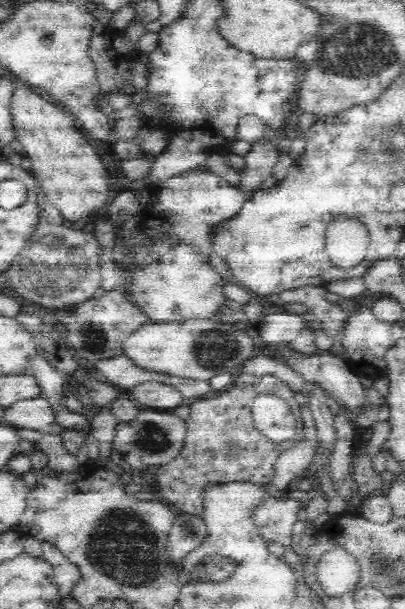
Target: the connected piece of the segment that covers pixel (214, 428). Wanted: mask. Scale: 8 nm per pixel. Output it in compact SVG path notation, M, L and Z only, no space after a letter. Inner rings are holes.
M237 372L229 387L213 393L210 397L190 401L188 404L191 414L186 420L186 436L181 453L165 466L158 466L156 471L156 478L160 489L159 496L165 503L174 505L177 512L201 516L203 511L201 492L209 484L239 481L251 482L259 486L268 484L272 481L274 463L278 455L286 449L293 447L300 440L301 433L303 433L303 418L301 418L301 412L299 412L300 407L297 401L295 401L295 391L284 381L275 377L275 375L269 374L257 377ZM261 394L276 395L289 405L291 414L293 414L296 422L296 434L291 439L283 443L267 445L264 435L259 434L253 422L251 403L257 395Z

